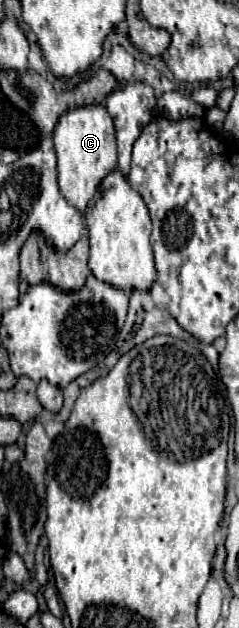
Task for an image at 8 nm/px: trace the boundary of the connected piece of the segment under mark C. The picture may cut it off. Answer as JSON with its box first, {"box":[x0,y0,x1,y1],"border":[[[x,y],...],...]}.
{"box":[54,103,116,211],"border":[[[96,103],[66,111],[54,129],[54,151],[58,157],[60,193],[70,205],[84,211],[102,177],[116,167],[116,129],[106,107]]]}

